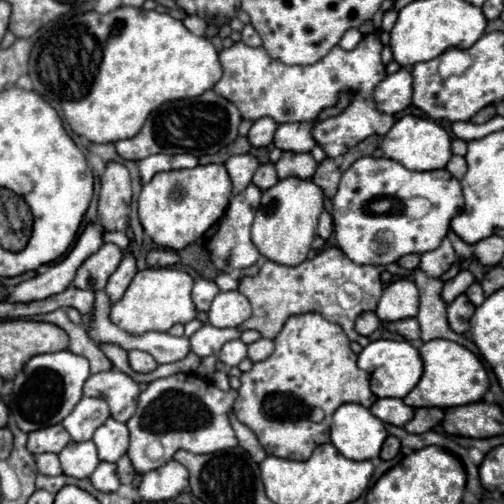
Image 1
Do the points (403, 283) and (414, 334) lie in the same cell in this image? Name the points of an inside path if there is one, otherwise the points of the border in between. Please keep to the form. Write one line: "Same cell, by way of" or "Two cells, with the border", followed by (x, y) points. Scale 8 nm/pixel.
Two cells, with the border (384, 325), (387, 323), (399, 322), (400, 320), (406, 320), (406, 318), (416, 317)

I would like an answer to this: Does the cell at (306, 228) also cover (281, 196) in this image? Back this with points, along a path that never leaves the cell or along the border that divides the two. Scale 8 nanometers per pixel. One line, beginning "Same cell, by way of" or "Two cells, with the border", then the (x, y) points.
Same cell, by way of (306, 221)

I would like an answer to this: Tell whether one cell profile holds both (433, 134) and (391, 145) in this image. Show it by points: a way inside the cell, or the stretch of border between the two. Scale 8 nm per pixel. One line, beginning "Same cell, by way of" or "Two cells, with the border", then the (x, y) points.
Same cell, by way of (433, 135)

